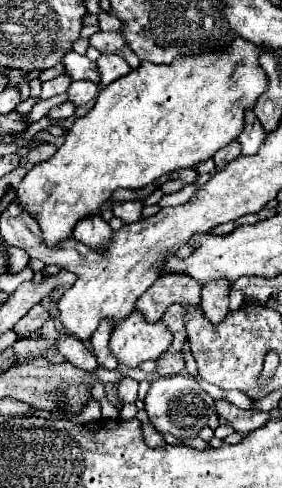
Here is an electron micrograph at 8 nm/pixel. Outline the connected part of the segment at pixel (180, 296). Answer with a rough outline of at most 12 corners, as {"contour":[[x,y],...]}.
{"contour":[[164,274],[136,300],[156,322],[170,304],[200,304],[188,274]]}

